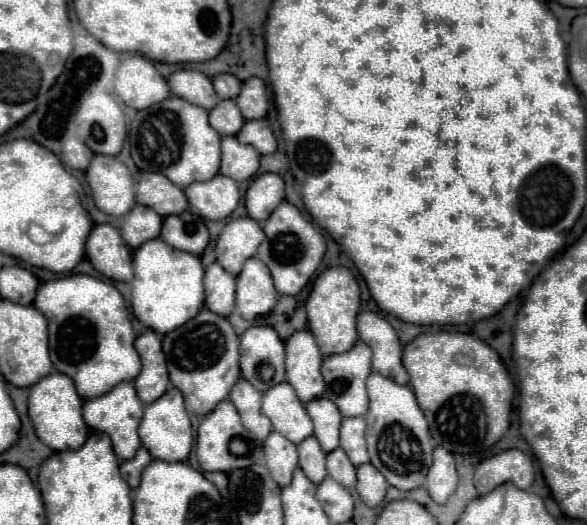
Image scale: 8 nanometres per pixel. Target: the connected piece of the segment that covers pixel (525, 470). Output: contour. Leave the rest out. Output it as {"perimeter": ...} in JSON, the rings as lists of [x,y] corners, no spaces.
{"perimeter":[[[518,449],[502,451],[476,467],[474,485],[480,495],[490,493],[494,487],[512,481],[520,489],[530,489],[534,483],[534,467],[528,455]]]}

